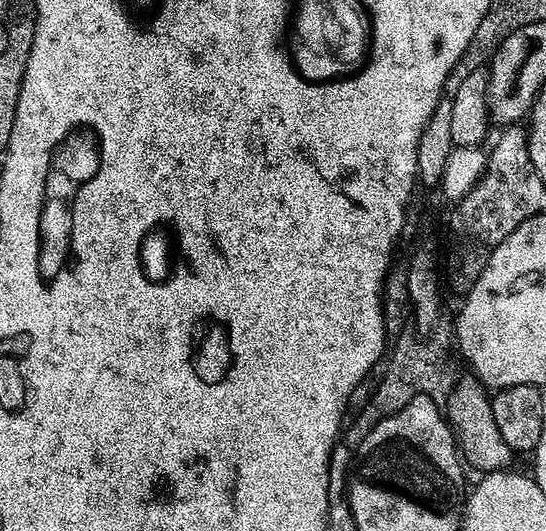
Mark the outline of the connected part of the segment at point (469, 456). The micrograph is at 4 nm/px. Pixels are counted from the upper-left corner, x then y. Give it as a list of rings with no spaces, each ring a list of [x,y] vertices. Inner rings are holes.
[[[467,376],[456,387],[451,387],[446,398],[446,417],[456,436],[456,444],[463,461],[481,472],[502,470],[513,465],[513,450],[502,440],[498,424],[494,422],[492,399],[483,382],[475,376]],[[452,394],[452,395],[451,395]],[[448,402],[448,406],[447,406]]]

